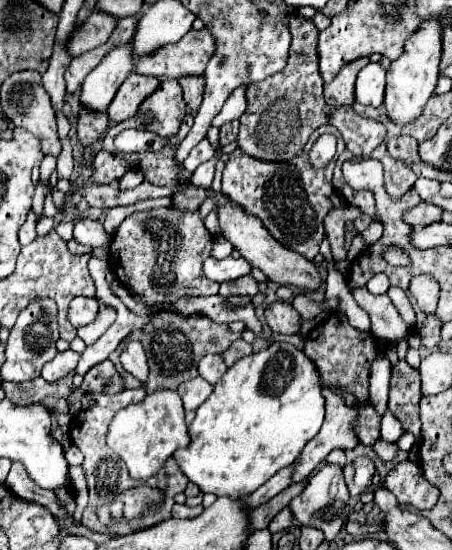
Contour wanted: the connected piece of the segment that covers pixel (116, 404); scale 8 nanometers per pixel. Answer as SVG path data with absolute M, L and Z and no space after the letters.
M139 388L139 390L123 390L121 394L115 394L115 396L97 396L97 394L91 394L95 398L95 406L89 408L89 410L81 410L79 414L73 416L71 420L71 428L69 428L69 436L71 436L71 442L83 452L85 456L85 462L83 462L83 468L85 468L85 478L87 478L87 486L89 486L89 504L87 504L87 512L97 512L103 504L109 504L111 500L115 500L115 496L119 496L123 490L127 488L133 488L137 486L137 482L129 476L127 468L125 468L125 462L119 460L119 456L107 446L105 442L105 432L109 428L109 422L113 420L113 416L129 406L131 402L141 402L145 398L145 389Z

